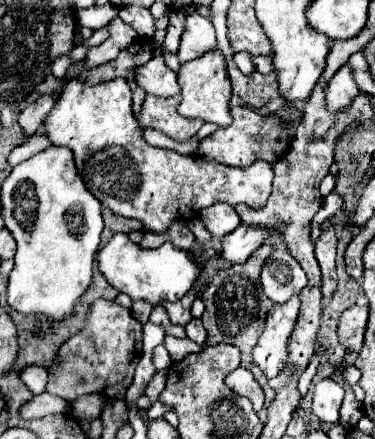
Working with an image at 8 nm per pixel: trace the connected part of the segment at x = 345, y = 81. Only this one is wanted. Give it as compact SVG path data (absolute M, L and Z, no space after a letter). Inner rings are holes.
M345 64L345 66L341 66L341 70L337 70L333 80L329 82L329 88L325 92L327 104L333 110L345 110L357 94L359 94L359 88L355 84L353 70L349 64Z

